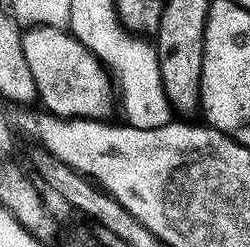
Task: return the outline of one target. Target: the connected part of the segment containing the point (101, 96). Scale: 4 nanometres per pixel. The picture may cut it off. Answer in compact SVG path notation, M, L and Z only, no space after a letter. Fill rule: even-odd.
M33 26L30 27L28 31L24 33L24 35L22 35L21 46L23 50L23 58L26 59L26 64L31 72L31 78L33 79L33 81L35 82L35 86L37 87L37 94L40 103L45 103L46 106L44 107L48 109L50 113L53 113L55 116L80 118L83 120L100 120L105 116L104 112L109 108L109 92L111 96L110 77L103 71L103 65L101 61L93 56L93 54L90 53L87 49L85 49L84 46L82 46L82 44L80 44L73 35L57 26Z

